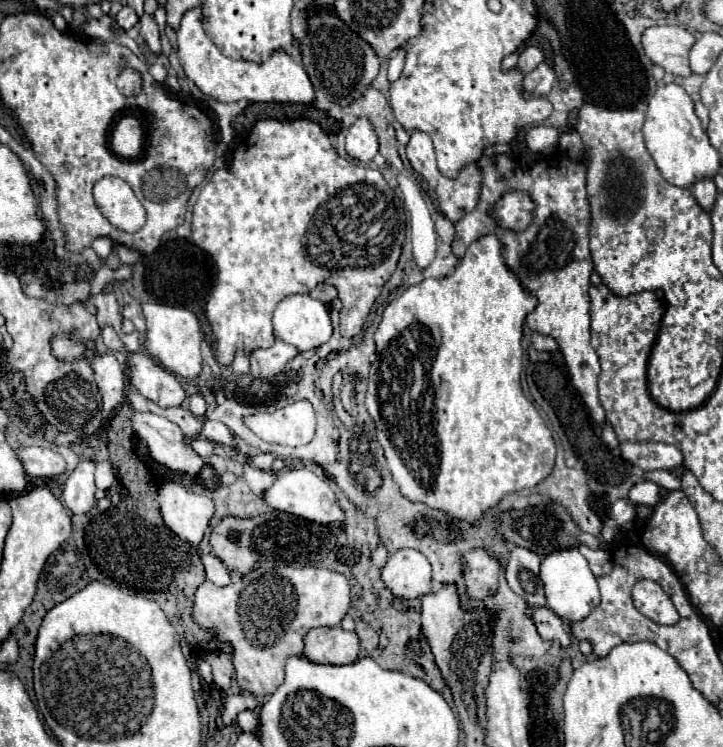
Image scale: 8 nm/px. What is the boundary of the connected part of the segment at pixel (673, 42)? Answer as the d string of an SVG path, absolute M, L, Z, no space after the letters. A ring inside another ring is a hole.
M651 27L643 33L643 49L645 55L661 65L667 73L689 77L689 49L693 47L695 37L683 27Z

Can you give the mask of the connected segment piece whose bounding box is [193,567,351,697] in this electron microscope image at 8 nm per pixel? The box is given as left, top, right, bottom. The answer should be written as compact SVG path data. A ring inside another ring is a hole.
M283 567L281 575L275 569L255 569L227 587L217 587L211 581L205 581L195 593L193 613L201 627L213 631L221 641L233 645L233 665L239 687L255 697L267 697L283 683L287 657L303 653L303 637L307 631L313 627L337 627L347 615L349 603L349 581L341 573L319 567Z

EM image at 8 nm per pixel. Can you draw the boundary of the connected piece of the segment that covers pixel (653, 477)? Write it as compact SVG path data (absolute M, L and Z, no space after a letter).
M647 471L645 479L657 483L657 485L669 489L669 491L675 491L675 489L681 487L681 481L673 473L669 473L669 471Z

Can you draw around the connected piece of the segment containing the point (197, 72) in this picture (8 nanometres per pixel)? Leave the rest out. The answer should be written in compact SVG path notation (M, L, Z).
M191 9L185 13L181 27L177 31L177 43L179 43L179 63L187 75L189 81L193 81L201 93L207 97L219 101L219 103L235 103L235 101L249 101L249 103L261 103L261 101L275 101L275 103L315 103L315 91L313 85L303 69L301 63L297 63L291 55L283 51L275 51L271 59L265 63L251 63L251 61L235 61L225 57L215 43L205 35L205 29L201 25L201 11Z

